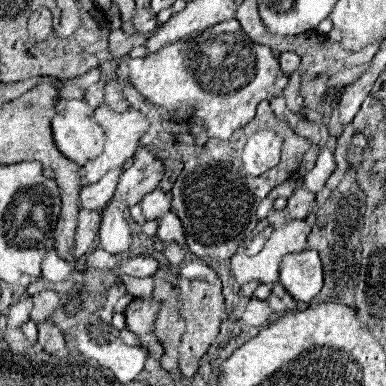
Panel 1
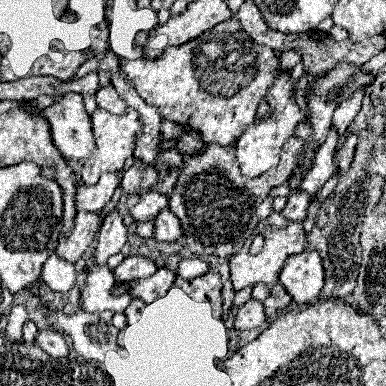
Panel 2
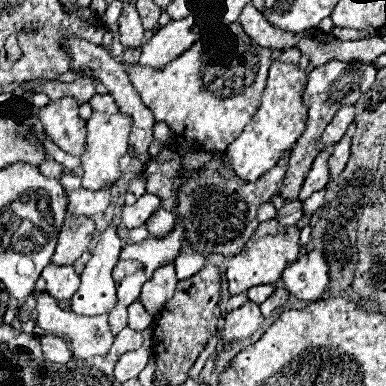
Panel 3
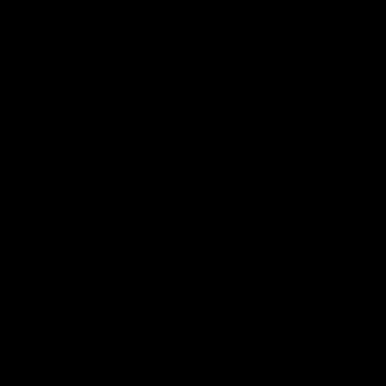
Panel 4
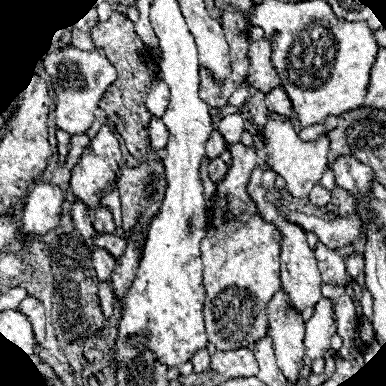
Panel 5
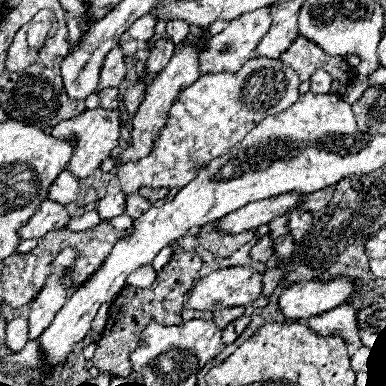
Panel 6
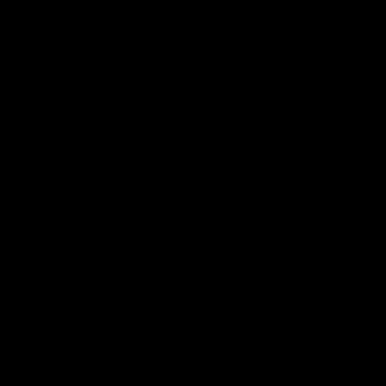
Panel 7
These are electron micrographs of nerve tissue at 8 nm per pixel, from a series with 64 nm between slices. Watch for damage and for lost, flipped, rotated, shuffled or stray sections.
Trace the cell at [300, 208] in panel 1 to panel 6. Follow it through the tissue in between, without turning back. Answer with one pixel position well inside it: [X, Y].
[264, 251]

